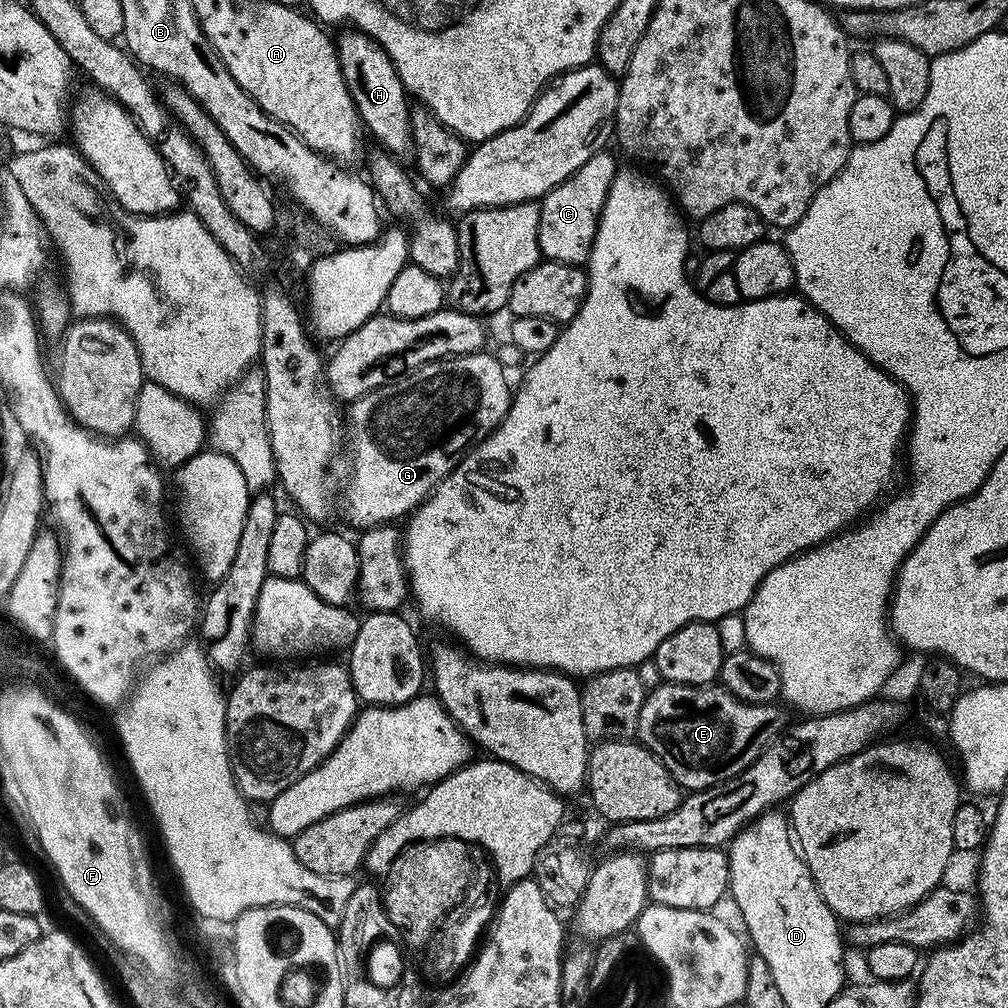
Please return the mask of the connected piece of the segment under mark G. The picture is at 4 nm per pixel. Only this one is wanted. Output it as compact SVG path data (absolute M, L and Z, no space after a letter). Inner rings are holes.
M481 350L474 353L463 353L461 356L446 356L443 359L429 359L429 364L413 370L409 376L396 380L393 384L380 384L375 386L364 396L351 401L346 408L346 448L352 451L352 477L348 480L348 489L344 492L344 516L356 527L356 530L375 528L377 526L388 526L401 516L407 517L415 512L419 504L423 504L428 496L438 485L445 480L452 471L456 469L456 462L461 456L469 451L470 446L490 435L495 428L506 418L508 407L512 404L513 389L508 389L509 373L499 362L491 351Z

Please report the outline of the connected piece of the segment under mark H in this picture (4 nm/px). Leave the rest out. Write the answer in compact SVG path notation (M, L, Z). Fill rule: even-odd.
M349 28L335 39L336 56L343 80L350 90L356 112L360 116L361 125L381 143L386 152L395 157L411 151L412 126L411 109L407 92L396 67L393 66L389 54L372 36L366 35L361 29Z

